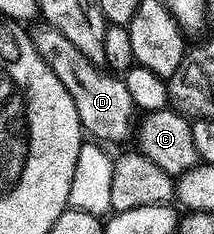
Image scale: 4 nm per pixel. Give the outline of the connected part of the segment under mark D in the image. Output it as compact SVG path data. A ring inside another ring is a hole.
M37 19L28 26L27 32L35 51L39 51L39 59L59 75L59 83L67 87L67 95L75 103L77 117L81 121L81 128L90 138L98 142L125 141L131 137L131 121L129 119L135 114L135 106L124 80L112 72L104 71L96 65L91 64L87 55L63 35L53 25L44 19ZM105 72L105 73L103 73Z

